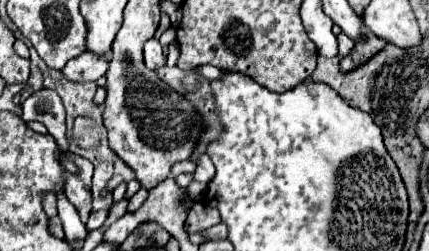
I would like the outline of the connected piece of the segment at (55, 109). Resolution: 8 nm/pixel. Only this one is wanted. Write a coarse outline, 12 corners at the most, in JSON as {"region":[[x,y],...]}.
{"region":[[32,93],[22,103],[24,121],[42,121],[58,143],[58,159],[72,173],[68,159],[66,113],[58,93]]}

